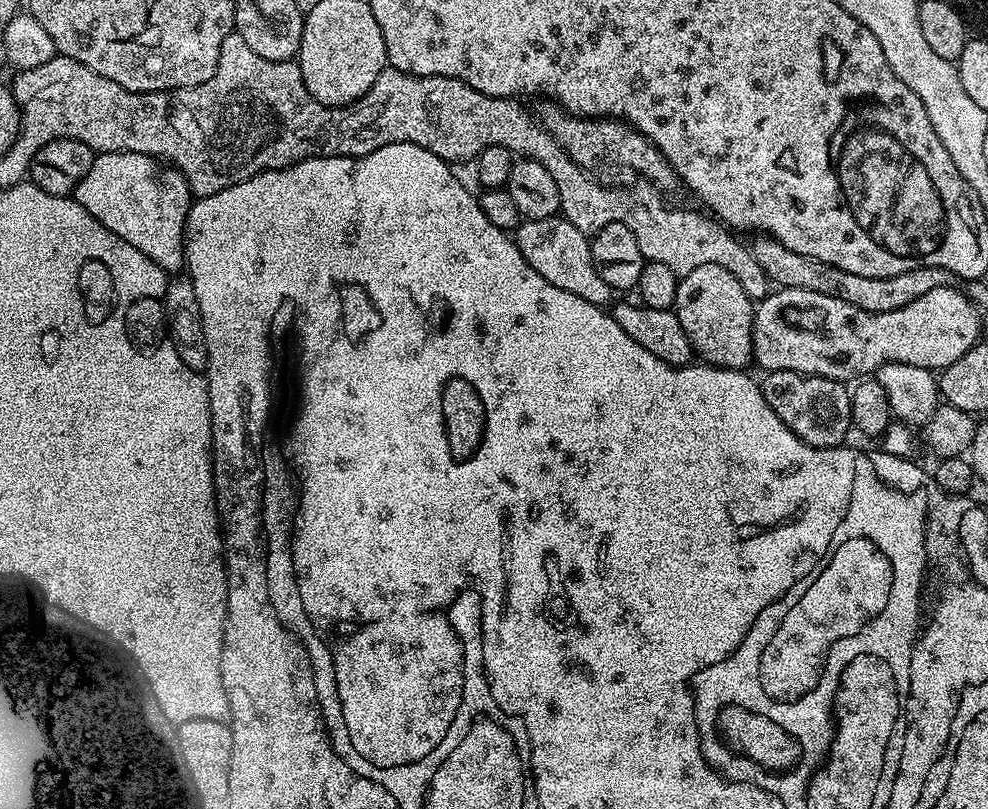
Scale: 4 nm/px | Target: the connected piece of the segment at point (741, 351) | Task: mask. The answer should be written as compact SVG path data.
M707 264L698 266L698 270L690 270L690 274L679 277L680 285L676 291L674 311L682 329L689 336L695 355L701 361L707 362L717 368L747 369L752 360L752 308L754 302L742 290L742 282L730 274L722 266Z

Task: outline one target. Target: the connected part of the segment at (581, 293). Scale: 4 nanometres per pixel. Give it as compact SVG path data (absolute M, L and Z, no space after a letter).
M557 214L550 218L538 218L537 220L524 220L514 233L514 239L518 250L526 262L546 282L558 286L558 290L566 290L578 298L586 298L586 302L608 306L614 297L614 289L606 286L604 279L594 270L594 258L589 237L578 226L574 226L563 215Z

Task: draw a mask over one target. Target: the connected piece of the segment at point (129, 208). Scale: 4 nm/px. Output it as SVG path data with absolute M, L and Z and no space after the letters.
M102 152L96 155L90 170L86 170L86 178L78 182L74 198L86 209L87 212L106 230L118 234L130 246L142 250L148 258L163 268L169 274L185 267L184 258L184 227L188 221L188 211L192 208L194 199L190 189L188 189L188 179L183 172L172 166L159 168L157 161L150 156L143 156L137 152Z

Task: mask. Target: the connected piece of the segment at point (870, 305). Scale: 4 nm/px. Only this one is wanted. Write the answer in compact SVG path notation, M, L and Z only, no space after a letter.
M760 234L753 240L756 241L751 241L750 247L754 258L773 285L781 288L814 290L814 294L830 294L830 298L842 298L842 302L850 302L850 306L858 306L867 312L898 310L922 298L926 290L947 288L954 280L951 272L941 268L915 268L886 278L862 278L862 274L850 274L850 270L838 270L838 266L806 258L806 254L794 254L794 250L782 246L782 242L778 242L773 236Z

